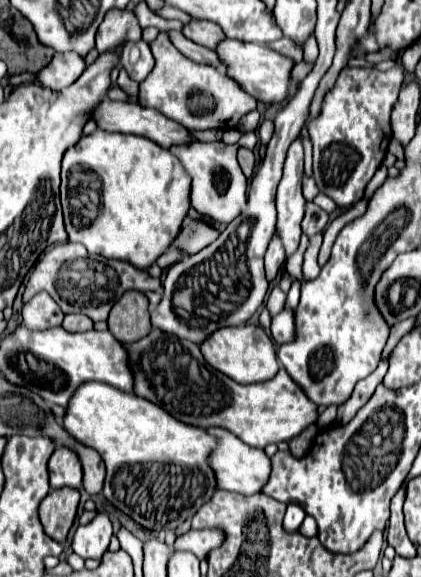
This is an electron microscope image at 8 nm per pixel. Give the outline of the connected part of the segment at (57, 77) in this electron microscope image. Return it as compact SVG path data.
M56 54L50 64L38 72L38 82L42 86L50 86L52 90L62 90L76 82L84 68L86 62L80 58L80 54Z

